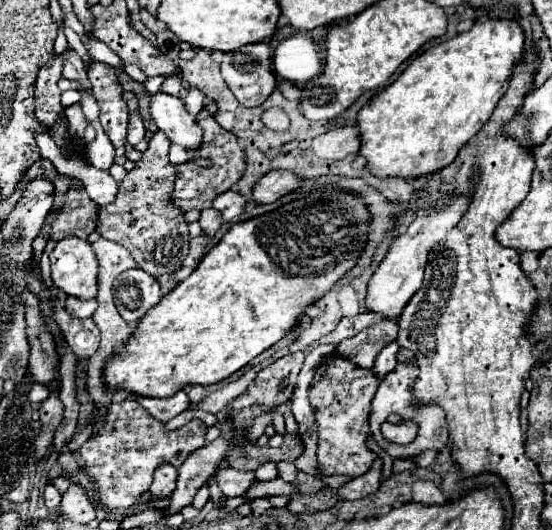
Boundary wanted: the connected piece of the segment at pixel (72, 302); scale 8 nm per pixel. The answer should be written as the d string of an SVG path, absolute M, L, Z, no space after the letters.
M67 297L65 299L65 311L77 319L87 319L95 313L97 309L97 301L95 299L77 299L77 297Z

